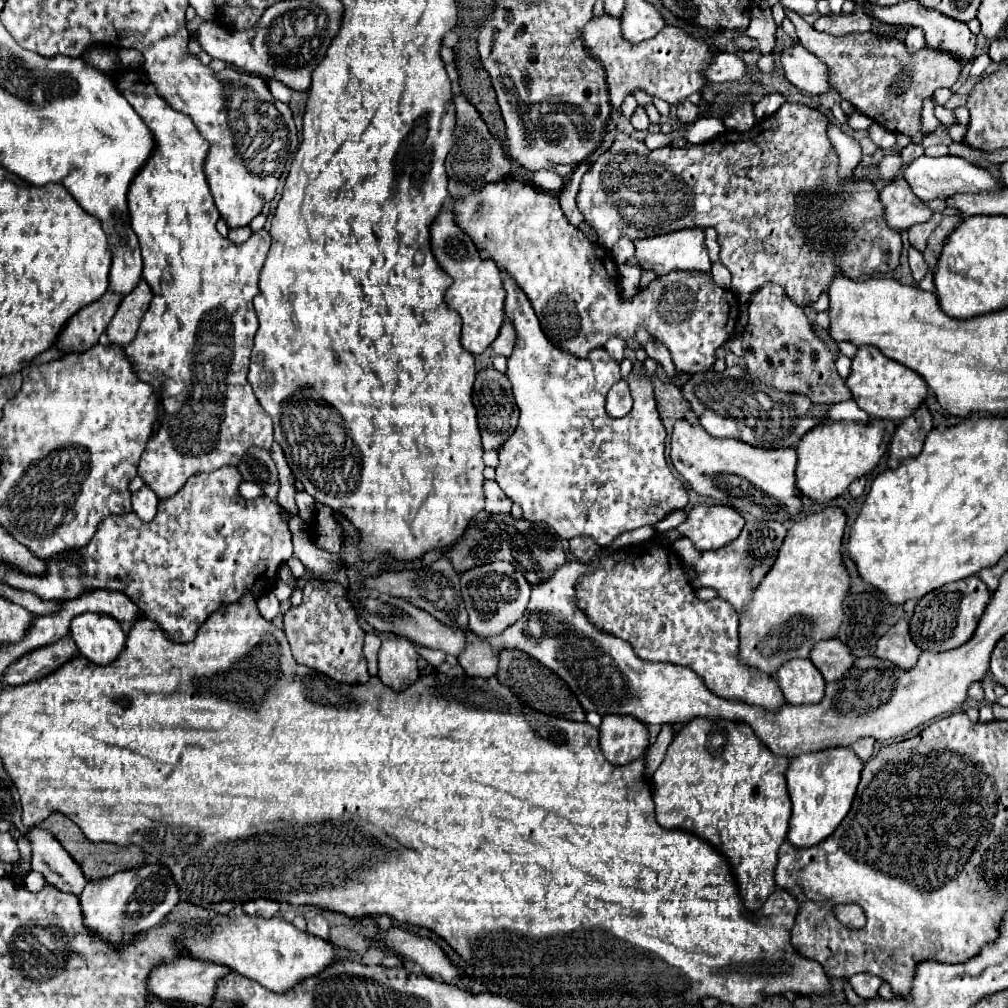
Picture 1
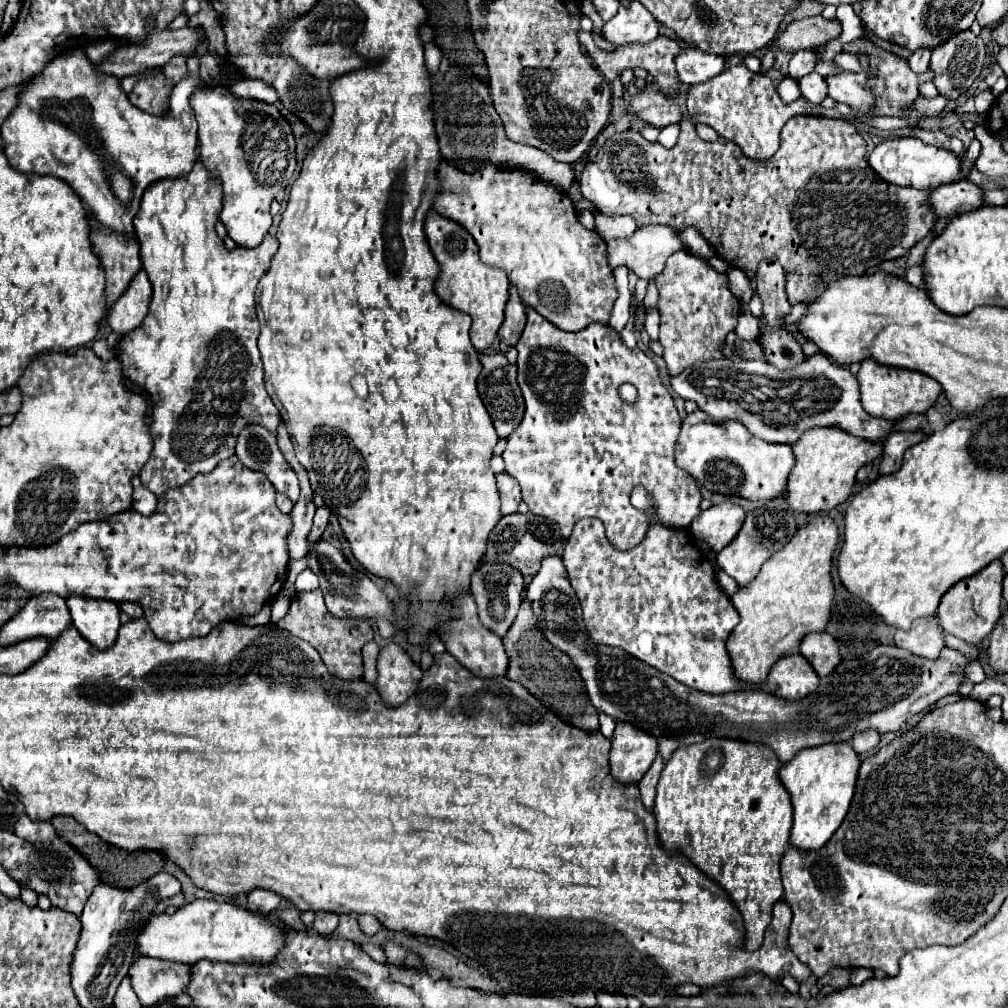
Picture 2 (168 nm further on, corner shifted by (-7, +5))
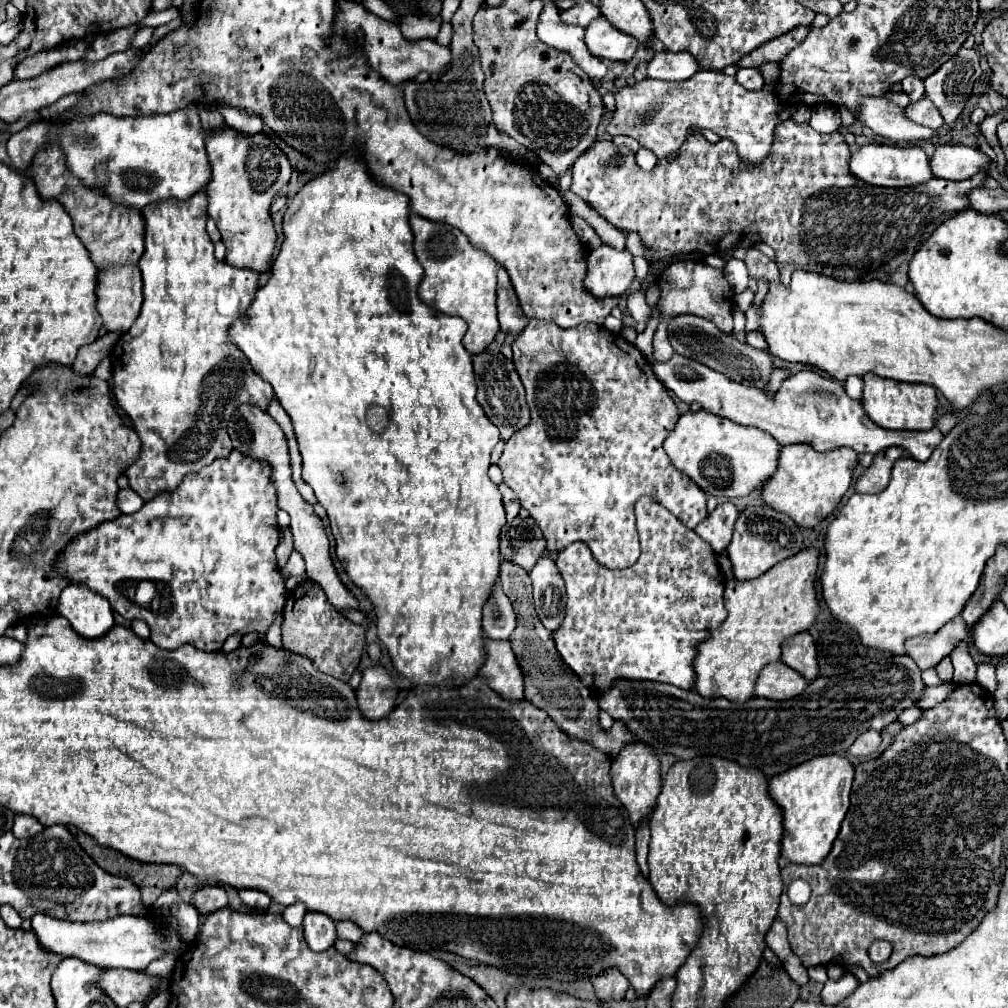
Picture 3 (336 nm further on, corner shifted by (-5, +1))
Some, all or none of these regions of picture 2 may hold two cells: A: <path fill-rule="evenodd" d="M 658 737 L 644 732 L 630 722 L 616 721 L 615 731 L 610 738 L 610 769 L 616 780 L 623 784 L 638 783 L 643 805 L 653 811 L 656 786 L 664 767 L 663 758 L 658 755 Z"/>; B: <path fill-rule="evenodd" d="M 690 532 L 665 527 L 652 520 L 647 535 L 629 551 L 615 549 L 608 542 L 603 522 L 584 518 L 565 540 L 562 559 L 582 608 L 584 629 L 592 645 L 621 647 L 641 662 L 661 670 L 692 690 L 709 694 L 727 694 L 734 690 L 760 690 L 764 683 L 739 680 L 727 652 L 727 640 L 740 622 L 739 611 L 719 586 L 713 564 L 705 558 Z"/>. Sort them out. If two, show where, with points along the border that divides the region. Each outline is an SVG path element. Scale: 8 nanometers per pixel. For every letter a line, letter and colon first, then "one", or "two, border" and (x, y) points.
A: two, border (658, 755), (647, 769), (637, 782)
B: one

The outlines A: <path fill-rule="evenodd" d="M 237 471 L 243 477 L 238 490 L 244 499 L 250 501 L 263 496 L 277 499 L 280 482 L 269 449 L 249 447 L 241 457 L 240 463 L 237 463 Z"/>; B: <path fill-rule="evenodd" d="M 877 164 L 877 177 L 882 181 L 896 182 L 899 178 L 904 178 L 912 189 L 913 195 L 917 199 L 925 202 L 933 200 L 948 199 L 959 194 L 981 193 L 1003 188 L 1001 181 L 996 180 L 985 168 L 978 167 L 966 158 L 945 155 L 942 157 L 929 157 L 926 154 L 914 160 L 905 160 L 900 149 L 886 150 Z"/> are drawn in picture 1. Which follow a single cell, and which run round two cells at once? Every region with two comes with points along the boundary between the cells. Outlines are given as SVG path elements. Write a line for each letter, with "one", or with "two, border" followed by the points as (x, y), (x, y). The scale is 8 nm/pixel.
A: two, border (243, 480), (255, 482), (265, 495)
B: one

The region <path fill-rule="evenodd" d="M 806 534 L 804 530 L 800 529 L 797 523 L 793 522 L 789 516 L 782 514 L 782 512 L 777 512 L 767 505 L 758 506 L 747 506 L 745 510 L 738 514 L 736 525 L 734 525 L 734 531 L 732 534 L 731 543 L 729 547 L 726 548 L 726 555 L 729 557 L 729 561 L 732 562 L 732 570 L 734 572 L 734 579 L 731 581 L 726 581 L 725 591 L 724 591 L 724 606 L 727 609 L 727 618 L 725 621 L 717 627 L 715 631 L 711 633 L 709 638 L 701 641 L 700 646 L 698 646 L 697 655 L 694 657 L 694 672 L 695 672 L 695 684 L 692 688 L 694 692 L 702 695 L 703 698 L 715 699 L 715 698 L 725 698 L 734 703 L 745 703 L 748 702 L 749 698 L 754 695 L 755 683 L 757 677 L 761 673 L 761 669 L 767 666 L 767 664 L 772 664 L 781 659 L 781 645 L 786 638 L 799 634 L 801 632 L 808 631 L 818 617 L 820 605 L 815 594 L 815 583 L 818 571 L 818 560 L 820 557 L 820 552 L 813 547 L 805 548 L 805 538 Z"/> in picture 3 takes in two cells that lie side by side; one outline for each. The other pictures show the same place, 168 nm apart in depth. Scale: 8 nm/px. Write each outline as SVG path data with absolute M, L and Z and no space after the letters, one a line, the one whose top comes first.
M767 505L747 506L738 514L731 543L725 551L732 562L734 579L745 581L760 578L779 562L802 552L805 549L805 537L804 530L786 514Z
M808 547L771 567L760 578L726 581L724 606L727 618L698 646L694 657L694 692L708 699L748 702L754 695L761 669L780 661L783 641L808 631L818 617L820 605L815 583L819 557L818 550Z

